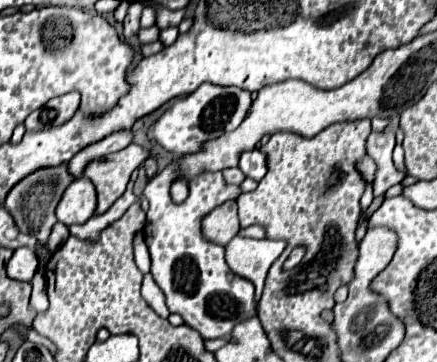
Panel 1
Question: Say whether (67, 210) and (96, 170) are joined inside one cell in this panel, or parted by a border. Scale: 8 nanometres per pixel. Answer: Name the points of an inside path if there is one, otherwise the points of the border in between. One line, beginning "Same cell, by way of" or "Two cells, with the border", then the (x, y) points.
Two cells, with the border (83, 175), (86, 178), (89, 178), (94, 183), (95, 191), (97, 192), (97, 206), (94, 215)

